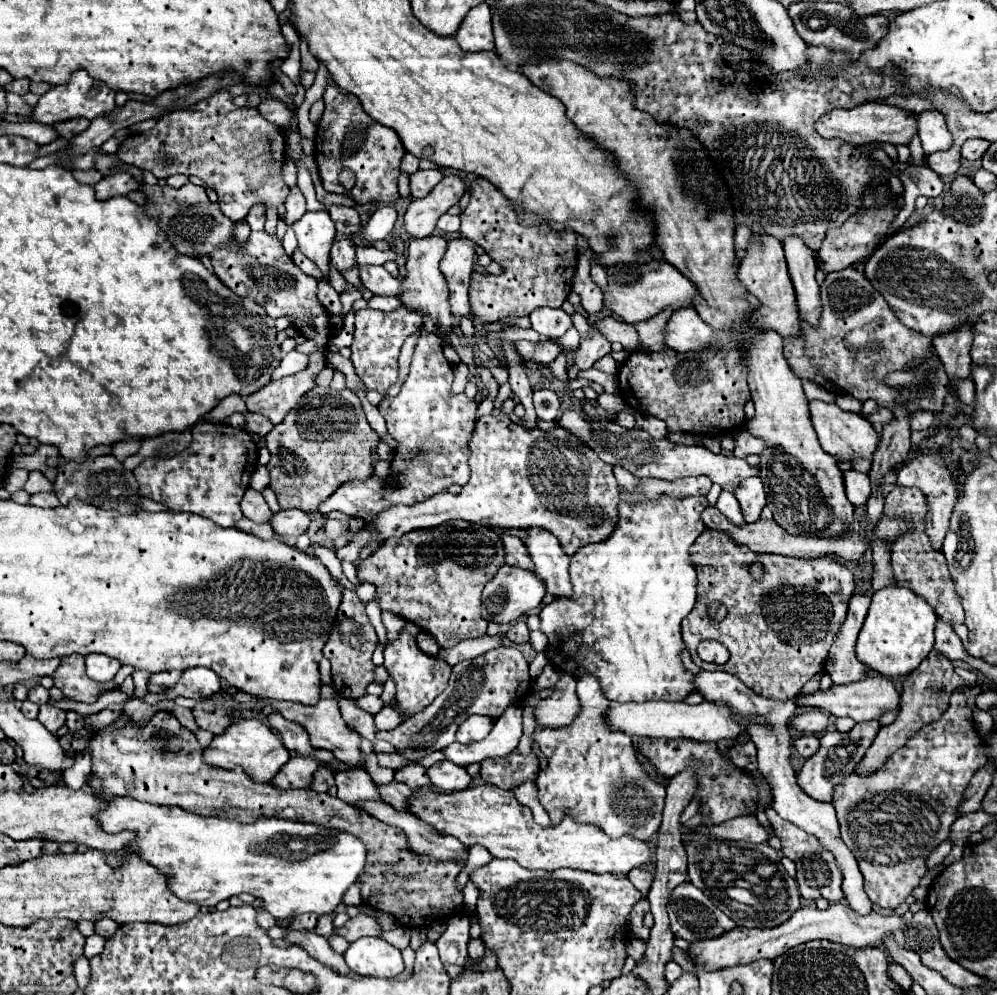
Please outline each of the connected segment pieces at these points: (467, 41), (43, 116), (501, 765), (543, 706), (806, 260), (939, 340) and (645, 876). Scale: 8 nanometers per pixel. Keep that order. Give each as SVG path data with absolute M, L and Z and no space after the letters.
M480 3L476 9L468 13L468 17L462 21L456 41L460 49L466 53L476 51L492 51L494 49L494 37L492 37L492 25L490 25L490 7L486 3Z
M78 71L72 75L68 85L58 85L52 87L46 95L40 97L38 105L32 109L32 121L42 123L42 125L54 125L60 121L68 121L68 119L92 119L98 117L102 113L108 113L114 109L114 91L108 89L102 81L92 79L86 71Z
M518 751L510 753L508 757L496 757L496 759L484 759L480 769L480 777L486 783L492 783L500 789L516 789L520 781L534 781L536 773L540 771L538 759L534 753L520 755Z
M562 673L552 695L534 705L536 723L544 729L558 729L572 725L576 713L580 713L580 699L576 697L576 679Z
M786 237L784 251L788 273L796 291L800 319L804 319L808 325L818 325L822 303L820 303L820 289L814 279L816 273L814 251L808 249L800 237Z
M962 325L952 333L938 335L932 339L938 357L946 367L946 373L950 377L950 385L952 385L954 393L956 393L956 381L970 377L972 339L974 339L974 331L968 325Z
M632 869L632 873L628 873L628 877L630 877L630 881L634 883L634 887L642 893L642 895L648 895L648 889L650 889L650 885L652 885L652 873L648 873L648 871L644 871L644 869Z

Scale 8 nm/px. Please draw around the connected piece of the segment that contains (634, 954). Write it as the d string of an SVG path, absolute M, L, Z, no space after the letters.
M632 936L627 946L627 954L631 956L636 962L642 959L646 950L646 943L639 938Z

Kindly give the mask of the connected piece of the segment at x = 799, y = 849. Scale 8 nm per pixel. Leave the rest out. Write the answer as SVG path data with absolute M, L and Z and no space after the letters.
M768 807L768 821L770 821L774 833L782 841L782 853L784 853L784 857L796 861L798 857L802 857L806 853L822 851L822 847L820 847L820 843L818 843L816 837L804 833L796 825L792 825L792 823L784 821L782 817L778 817L778 813L772 807Z

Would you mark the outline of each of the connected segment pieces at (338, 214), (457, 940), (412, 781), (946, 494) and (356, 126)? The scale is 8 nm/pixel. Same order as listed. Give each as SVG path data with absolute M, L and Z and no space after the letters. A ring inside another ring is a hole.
M332 205L328 209L332 221L336 223L336 229L338 233L344 233L344 235L354 235L360 231L362 227L362 219L360 219L360 213L354 209L354 207L340 207L340 205Z
M466 916L452 917L447 922L444 935L438 939L436 947L440 951L440 959L444 963L446 973L450 975L450 979L456 979L464 973L466 967L466 959L468 959L468 945L470 923Z
M406 765L402 769L396 771L396 781L400 783L406 783L410 789L422 789L422 787L428 787L430 785L430 779L426 775L426 769L422 765Z
M932 453L932 455L920 455L914 457L912 461L908 461L906 465L902 465L898 469L898 483L904 487L918 487L924 497L926 497L926 505L928 505L928 513L926 513L926 531L928 537L932 541L932 547L936 551L942 549L942 541L948 533L948 525L950 525L950 517L952 517L952 509L954 503L958 499L958 481L952 477L952 473L944 467L942 457Z
M336 85L326 87L324 91L324 115L318 123L316 133L316 163L322 179L322 187L328 193L348 193L356 199L356 203L366 205L372 199L380 203L392 203L400 199L398 195L398 175L400 175L400 161L404 157L404 145L400 137L394 133L394 129L374 121L370 115L364 113L360 101L348 93L342 91ZM342 169L352 169L356 175L356 185L352 191L346 191L338 183L338 173Z

